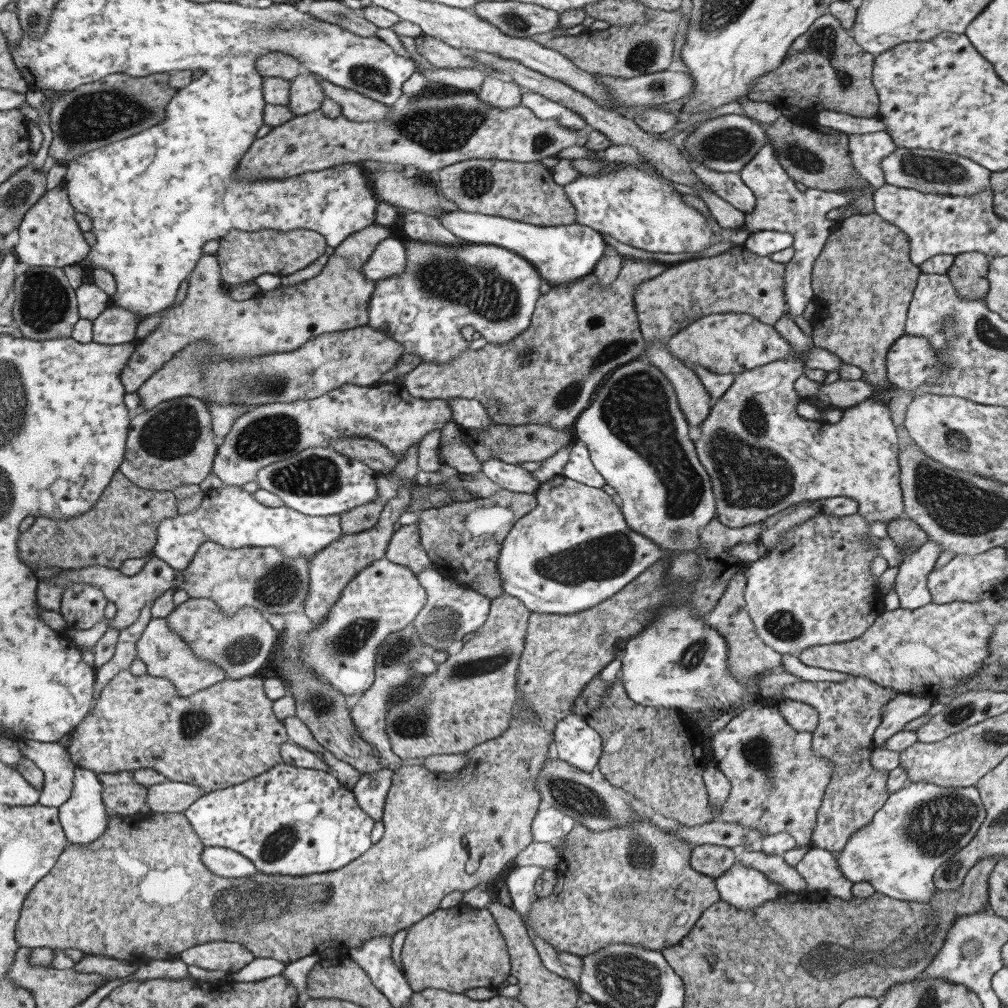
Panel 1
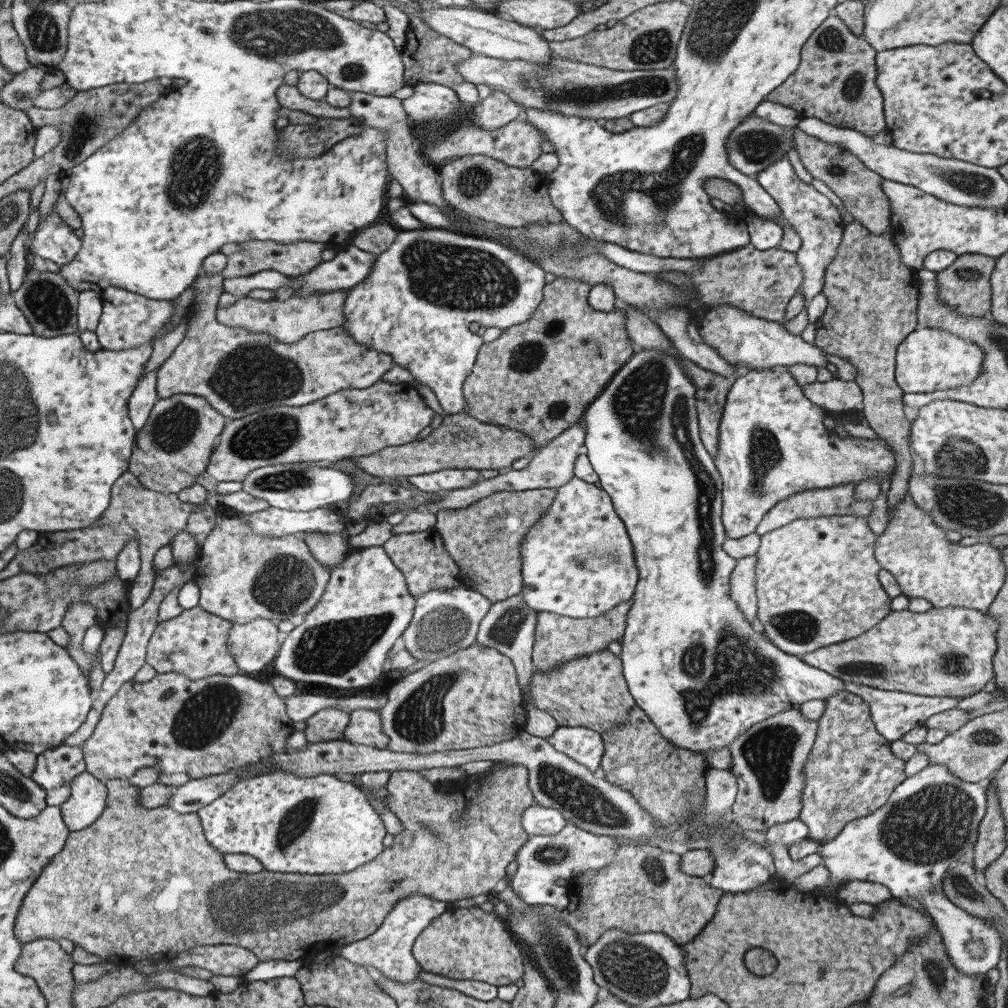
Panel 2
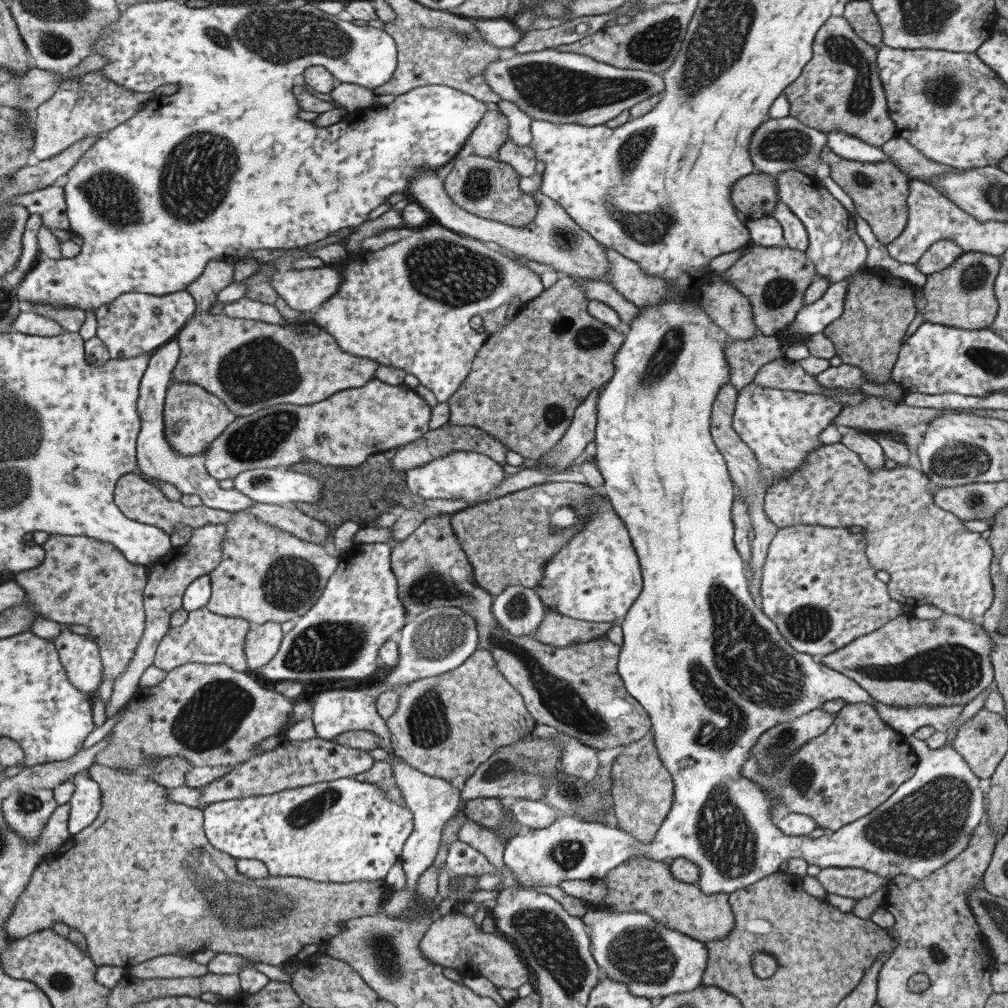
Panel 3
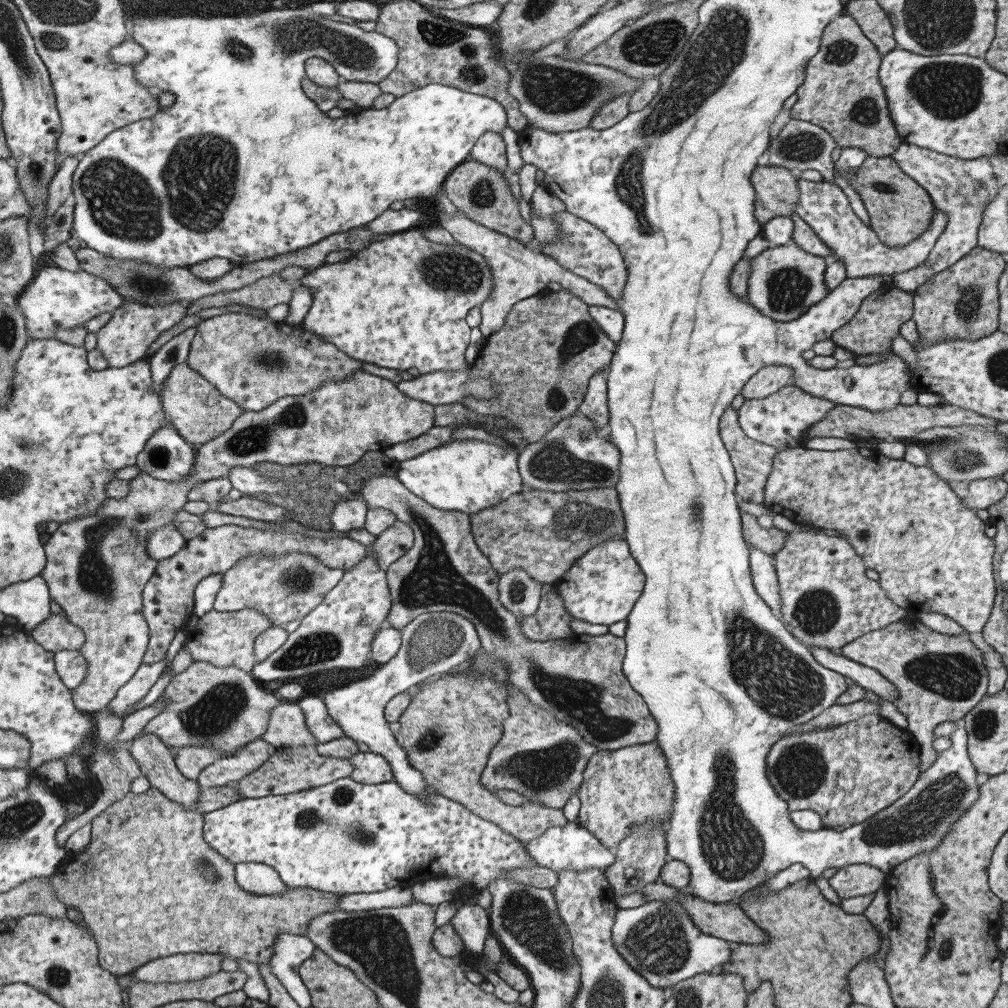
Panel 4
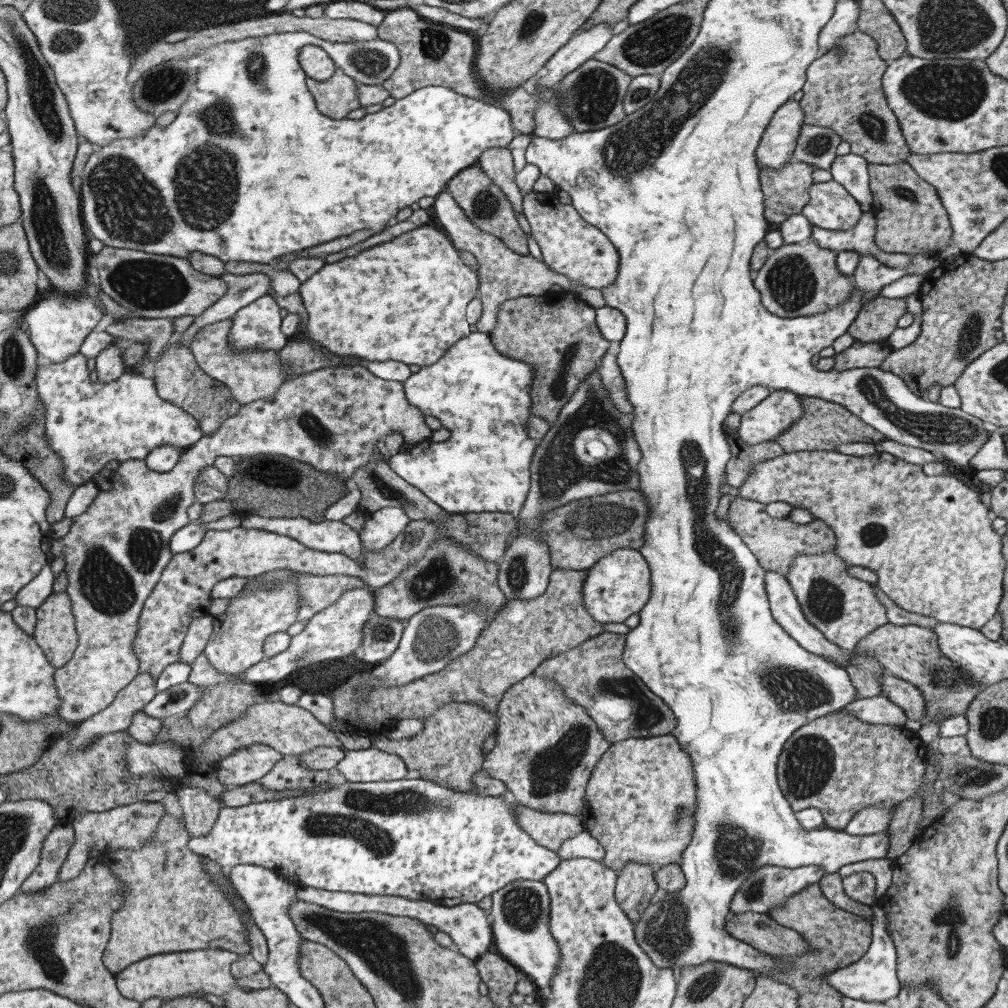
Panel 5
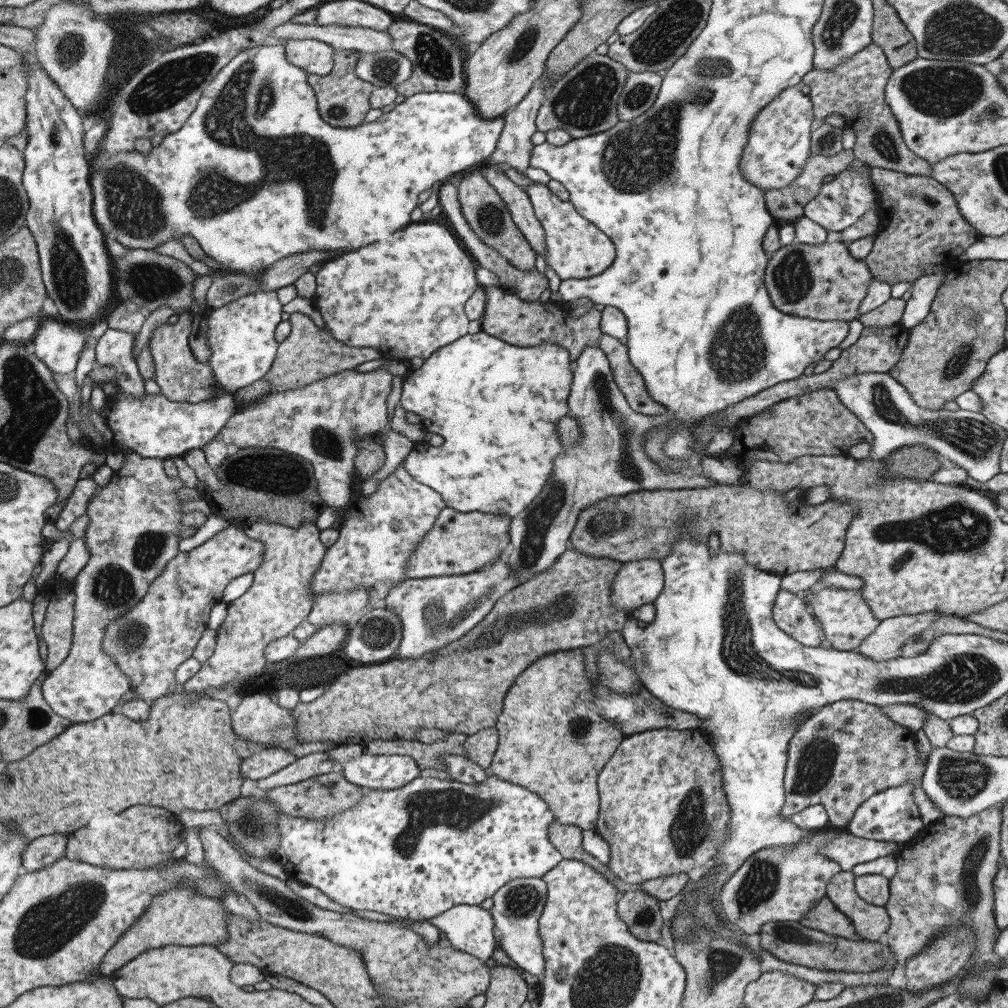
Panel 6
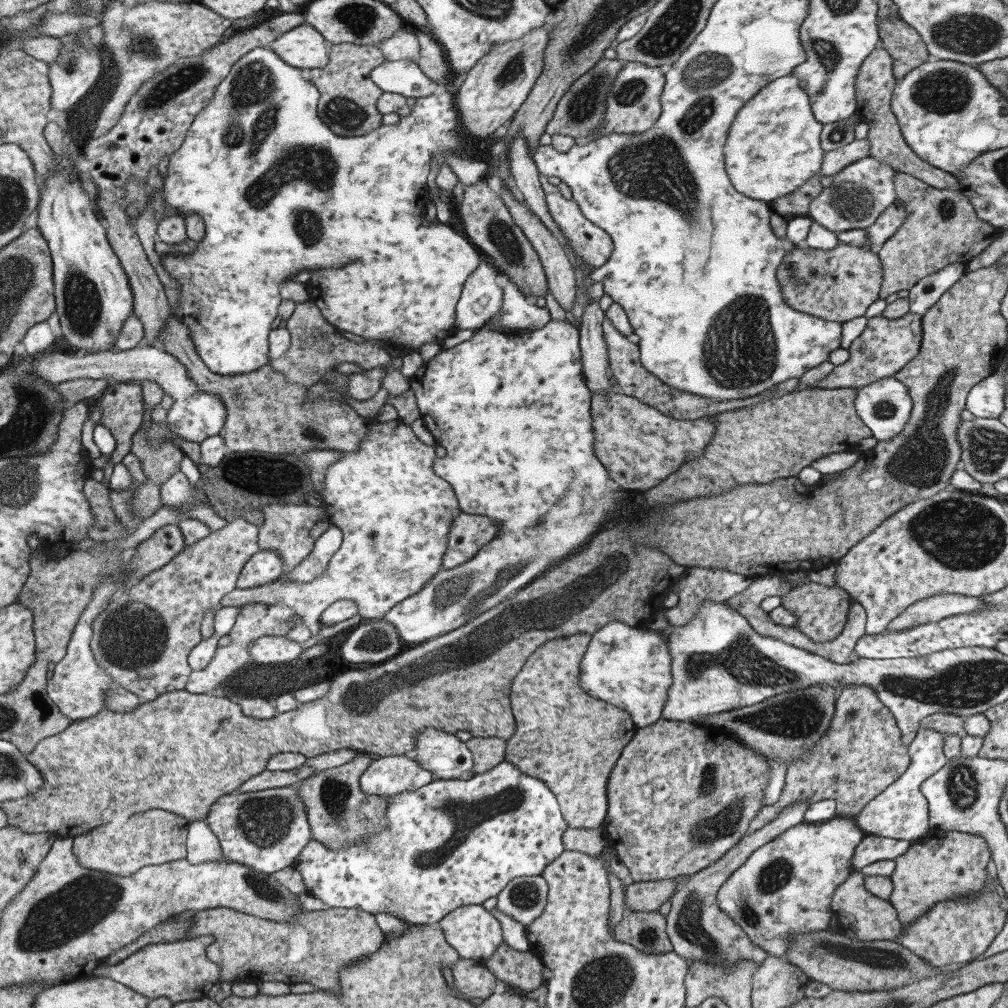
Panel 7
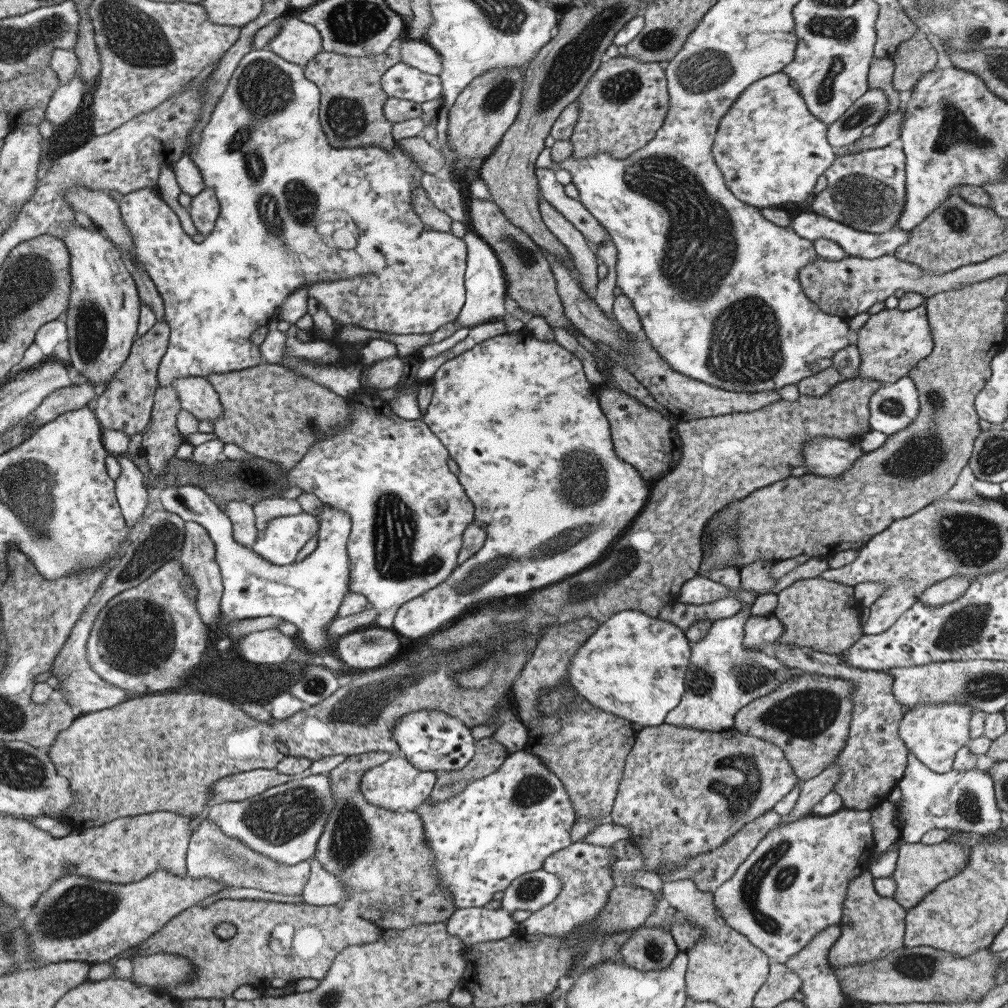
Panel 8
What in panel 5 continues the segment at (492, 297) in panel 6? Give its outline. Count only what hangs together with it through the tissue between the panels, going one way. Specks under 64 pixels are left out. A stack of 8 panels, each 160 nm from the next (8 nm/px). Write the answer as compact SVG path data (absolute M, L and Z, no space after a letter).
M549 290L541 296L520 296L504 300L499 304L495 324L488 335L497 352L531 363L534 380L530 390L530 411L532 415L548 420L549 424L552 424L560 408L571 398L576 384L596 368L605 351L614 348L613 344L600 335L596 327L595 309L567 290Z

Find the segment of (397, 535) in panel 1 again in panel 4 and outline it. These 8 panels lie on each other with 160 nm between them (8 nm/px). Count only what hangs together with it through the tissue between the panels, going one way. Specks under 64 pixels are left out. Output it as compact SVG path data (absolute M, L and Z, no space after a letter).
M371 474L367 476L367 480L363 482L363 488L361 488L361 496L365 498L367 508L375 508L375 510L387 510L396 516L396 520L407 523L414 534L414 543L406 550L402 555L392 562L386 571L386 583L390 594L390 609L386 616L386 624L396 628L402 629L406 624L409 624L416 616L423 613L438 613L438 612L450 612L463 616L466 618L476 630L477 636L480 638L480 648L487 654L487 656L499 659L504 662L506 668L506 674L508 676L509 685L517 687L527 698L531 701L533 706L549 712L549 714L555 715L557 720L570 724L577 732L582 734L583 740L587 741L587 744L595 745L597 750L617 750L618 748L628 747L634 744L645 744L649 741L653 741L657 734L657 723L655 719L649 714L647 710L646 702L632 689L632 686L628 683L625 675L622 673L622 658L625 652L625 643L623 637L613 636L613 634L607 632L602 635L592 636L587 634L572 633L567 638L559 638L557 640L529 640L523 636L520 631L521 626L518 625L514 614L511 614L498 599L497 580L498 576L495 574L495 570L491 568L491 564L487 560L486 556L477 548L475 544L471 529L470 518L468 514L459 513L456 511L443 511L431 507L427 502L417 498L408 492L407 488L403 488L403 484L399 484L399 480L395 480L393 476L383 476L383 474Z

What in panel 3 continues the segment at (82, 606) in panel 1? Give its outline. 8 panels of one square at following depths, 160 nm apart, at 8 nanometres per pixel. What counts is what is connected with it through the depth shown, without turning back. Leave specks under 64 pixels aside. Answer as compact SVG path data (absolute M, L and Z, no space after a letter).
M63 624L53 640L59 662L73 688L87 693L98 688L101 682L101 663L96 644L87 636L69 631Z

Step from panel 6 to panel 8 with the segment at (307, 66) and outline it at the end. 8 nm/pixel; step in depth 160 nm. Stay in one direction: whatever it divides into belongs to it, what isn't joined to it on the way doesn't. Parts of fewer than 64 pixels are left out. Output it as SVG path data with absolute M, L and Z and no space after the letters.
M296 15L284 16L279 21L279 32L265 45L271 52L303 66L322 51L321 37L315 28L298 20Z

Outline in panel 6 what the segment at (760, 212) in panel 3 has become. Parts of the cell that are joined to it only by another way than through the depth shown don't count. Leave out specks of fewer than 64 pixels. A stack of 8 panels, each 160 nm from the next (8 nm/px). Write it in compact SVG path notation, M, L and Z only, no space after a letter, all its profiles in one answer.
M841 149L831 156L810 155L806 166L802 168L799 176L787 186L772 188L772 190L763 190L766 209L773 214L773 218L795 220L803 217L802 208L818 193L823 182L823 177L829 176L829 174L837 175L845 168L848 168L854 160L855 158L851 149Z

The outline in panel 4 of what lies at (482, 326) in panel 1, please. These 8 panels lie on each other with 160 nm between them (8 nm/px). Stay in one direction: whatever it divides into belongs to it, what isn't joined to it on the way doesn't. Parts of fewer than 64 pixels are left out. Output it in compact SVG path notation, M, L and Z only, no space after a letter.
M412 228L393 233L387 240L367 244L345 261L314 267L298 282L312 292L302 327L361 363L369 362L397 371L415 368L419 375L396 384L398 391L407 398L433 407L459 403L466 396L494 398L496 390L492 387L492 380L489 377L470 377L471 365L463 358L470 330L464 318L470 308L479 306L487 298L493 286L490 268L478 252L458 243L441 246L429 242L421 236L419 229Z

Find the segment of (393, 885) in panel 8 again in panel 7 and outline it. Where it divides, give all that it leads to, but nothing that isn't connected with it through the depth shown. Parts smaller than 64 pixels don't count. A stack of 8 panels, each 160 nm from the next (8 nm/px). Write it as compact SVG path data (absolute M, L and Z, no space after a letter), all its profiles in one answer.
M359 753L345 764L314 773L297 783L298 793L305 805L311 836L325 848L336 850L352 840L368 838L388 826L384 815L387 808L386 798L365 794L358 782L363 771L373 761L366 753Z

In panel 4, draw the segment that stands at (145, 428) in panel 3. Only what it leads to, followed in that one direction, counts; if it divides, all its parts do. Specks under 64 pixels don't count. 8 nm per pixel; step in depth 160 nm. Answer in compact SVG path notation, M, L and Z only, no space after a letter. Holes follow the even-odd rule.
M199 324L186 328L146 358L151 371L152 385L158 395L161 392L162 382L171 368L180 362L186 362L196 327L199 327ZM170 423L155 431L136 457L136 466L151 478L185 482L193 472L195 449L184 442Z

